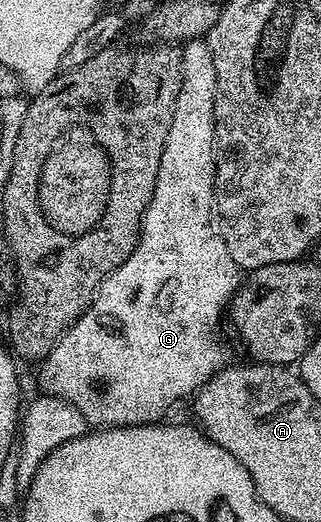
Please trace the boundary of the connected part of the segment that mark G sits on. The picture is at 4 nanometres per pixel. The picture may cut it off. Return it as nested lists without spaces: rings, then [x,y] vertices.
[[[205,40],[185,42],[181,46],[182,50],[182,82],[180,83],[180,95],[176,99],[176,107],[172,115],[172,127],[168,127],[168,139],[164,143],[164,155],[160,155],[160,171],[156,179],[154,194],[150,200],[150,206],[142,216],[142,232],[138,238],[138,245],[116,267],[111,273],[98,284],[98,289],[94,293],[94,298],[90,300],[88,306],[81,315],[77,317],[73,325],[63,333],[61,339],[57,341],[50,351],[50,356],[45,358],[42,369],[42,389],[43,394],[51,397],[58,397],[62,401],[74,405],[86,416],[87,422],[94,427],[113,427],[115,425],[145,425],[159,420],[158,417],[165,409],[173,407],[177,401],[193,398],[198,390],[225,369],[228,364],[226,349],[218,342],[217,321],[223,320],[228,306],[234,300],[234,294],[238,292],[238,286],[244,280],[243,270],[228,255],[228,247],[224,243],[222,234],[212,224],[212,206],[216,201],[216,190],[214,187],[214,100],[216,99],[216,63],[212,63],[212,51],[206,46]]]

